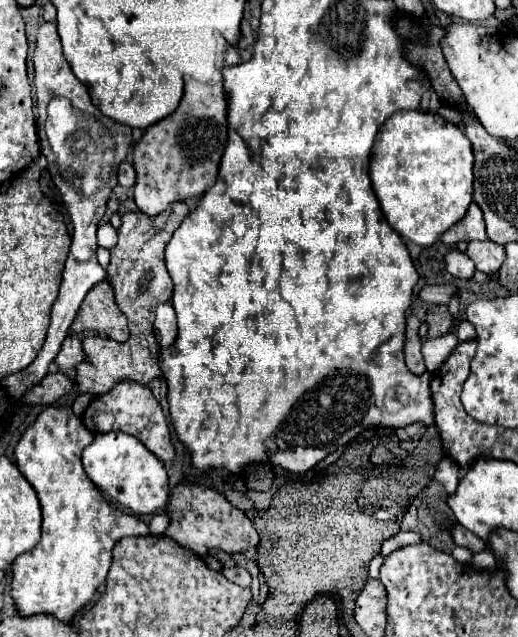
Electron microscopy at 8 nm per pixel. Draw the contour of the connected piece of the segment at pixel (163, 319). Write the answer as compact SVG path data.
M169 302L157 306L157 318L155 318L155 334L161 350L169 350L177 340L177 318L175 310Z

